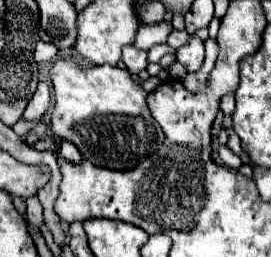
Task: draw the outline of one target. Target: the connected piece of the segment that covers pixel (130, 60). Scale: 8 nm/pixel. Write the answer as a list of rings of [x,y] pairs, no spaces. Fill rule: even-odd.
[[[125,45],[123,47],[123,61],[125,61],[125,65],[127,65],[127,69],[131,71],[131,73],[139,73],[139,71],[143,71],[143,69],[147,69],[147,51],[141,51],[141,49],[137,49],[137,47],[133,47],[133,45]]]

